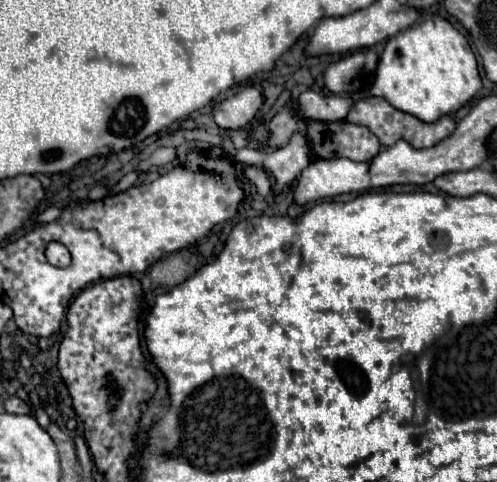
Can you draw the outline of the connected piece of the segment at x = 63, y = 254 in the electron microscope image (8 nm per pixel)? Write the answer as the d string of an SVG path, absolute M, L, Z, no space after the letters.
M48 243L46 257L54 267L68 267L68 261L70 261L68 249L64 249L64 245L60 243Z

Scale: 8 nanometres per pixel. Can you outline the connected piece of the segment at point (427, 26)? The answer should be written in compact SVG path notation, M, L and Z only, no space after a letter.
M422 11L414 27L400 31L386 43L376 67L374 83L368 91L370 95L392 101L396 109L416 113L416 117L424 117L424 121L436 121L440 113L458 111L480 89L478 63L466 37L438 13Z

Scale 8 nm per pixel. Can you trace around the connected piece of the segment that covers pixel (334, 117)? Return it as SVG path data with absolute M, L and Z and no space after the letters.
M312 89L300 93L298 97L300 105L300 115L302 117L312 117L316 121L340 121L346 119L348 109L352 105L350 95L320 95Z

